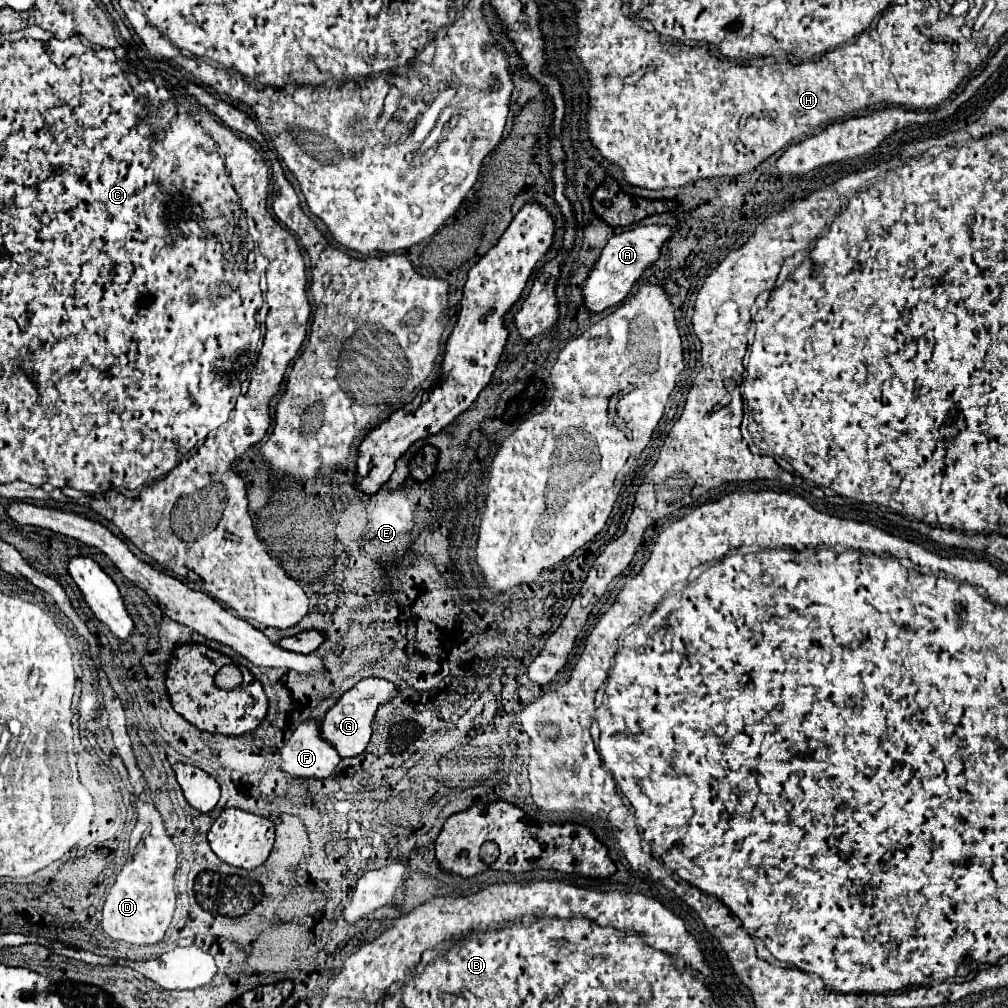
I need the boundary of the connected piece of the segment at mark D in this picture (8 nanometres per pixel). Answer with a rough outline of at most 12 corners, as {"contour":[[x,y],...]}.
{"contour":[[124,725],[138,823],[102,929],[158,943],[176,909],[176,849]]}

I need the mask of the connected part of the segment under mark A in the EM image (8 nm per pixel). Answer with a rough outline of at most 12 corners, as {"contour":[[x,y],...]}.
{"contour":[[638,225],[614,235],[588,273],[588,313],[626,299],[674,233]]}

